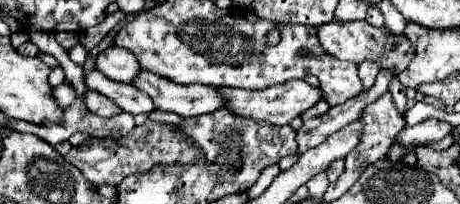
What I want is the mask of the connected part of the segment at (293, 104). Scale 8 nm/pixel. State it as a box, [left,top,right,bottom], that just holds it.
[222,79,322,125]

